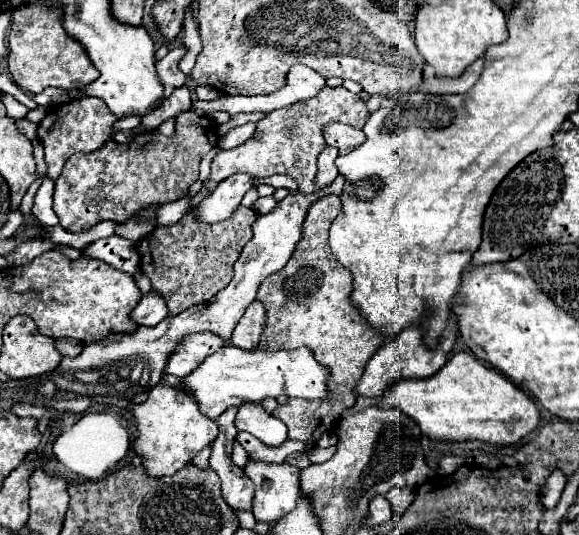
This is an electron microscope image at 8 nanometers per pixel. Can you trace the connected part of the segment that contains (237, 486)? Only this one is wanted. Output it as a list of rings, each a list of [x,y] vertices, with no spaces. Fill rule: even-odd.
[[[237,407],[227,409],[219,419],[219,435],[213,441],[213,453],[209,459],[211,469],[221,477],[223,497],[229,507],[235,511],[251,511],[253,509],[253,483],[245,477],[243,469],[239,469],[231,461],[231,443],[239,433],[235,427]]]

